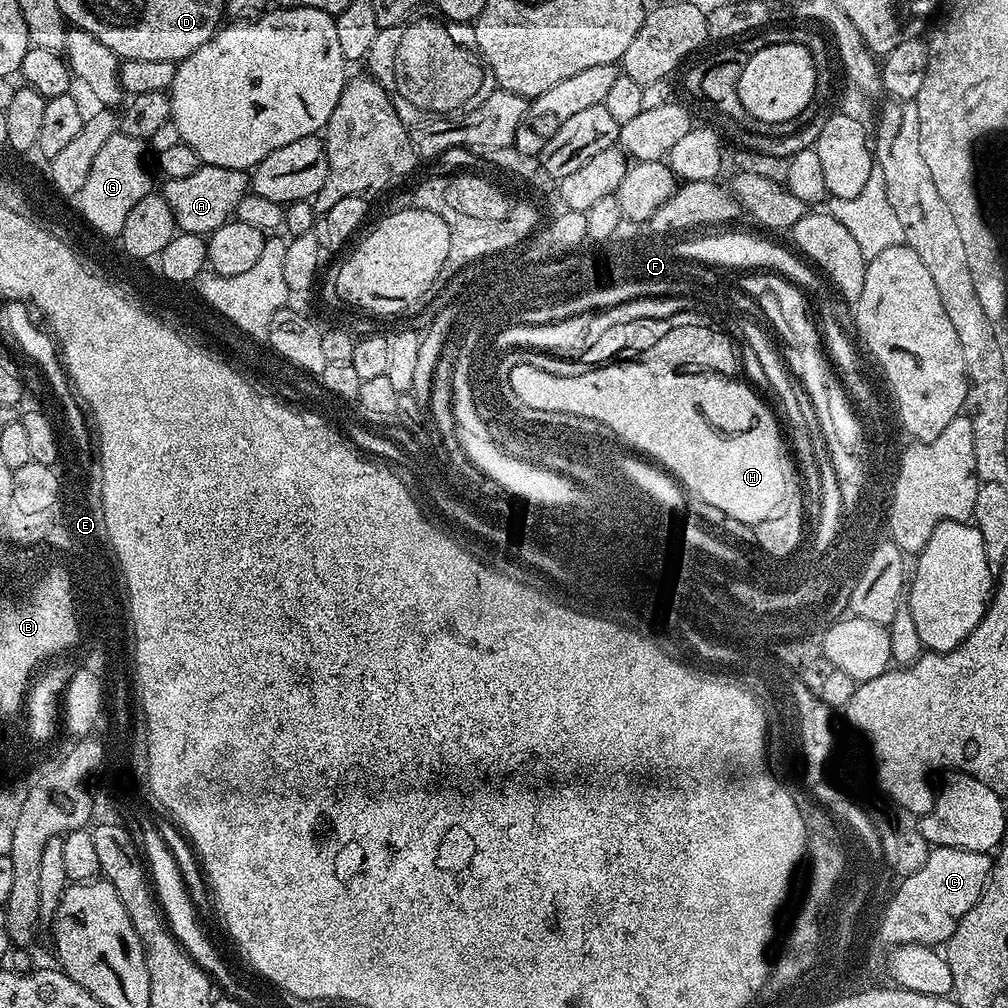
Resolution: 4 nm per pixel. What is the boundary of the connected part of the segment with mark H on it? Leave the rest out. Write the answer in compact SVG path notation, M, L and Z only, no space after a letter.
M631 362L618 363L576 370L572 377L550 374L536 366L516 365L510 372L509 386L513 397L526 407L596 419L629 449L643 454L675 477L689 493L692 491L698 499L708 500L710 507L725 512L740 524L754 526L766 522L766 518L774 518L791 505L788 503L800 492L796 464L784 449L775 414L764 405L760 397L763 395L751 384L740 388L740 384L712 380L712 376L652 376L648 368L636 368Z

